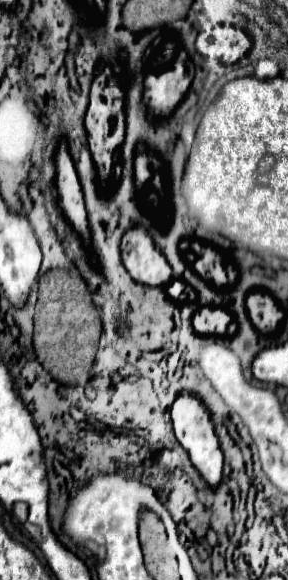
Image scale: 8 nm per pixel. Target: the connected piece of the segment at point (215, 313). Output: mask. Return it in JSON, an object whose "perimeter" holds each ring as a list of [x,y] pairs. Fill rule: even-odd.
{"perimeter":[[[202,307],[194,313],[192,323],[200,335],[226,335],[228,325],[232,323],[232,315],[226,309]]]}

